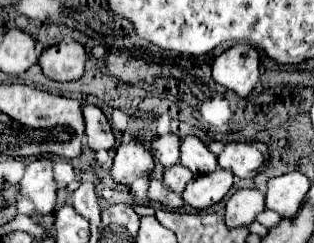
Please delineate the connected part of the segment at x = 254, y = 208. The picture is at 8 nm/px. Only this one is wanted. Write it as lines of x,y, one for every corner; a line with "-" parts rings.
238,189
226,203
226,227
248,227
264,209
264,195
258,189

